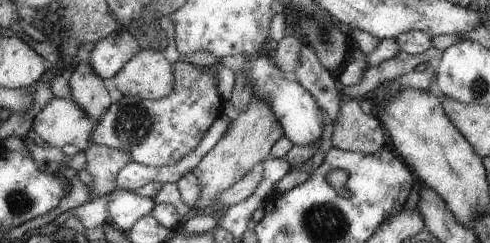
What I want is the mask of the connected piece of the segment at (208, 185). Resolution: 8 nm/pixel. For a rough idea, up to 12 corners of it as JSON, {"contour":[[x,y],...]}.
{"contour":[[252,96],[192,171],[208,212],[283,136],[269,102]]}

